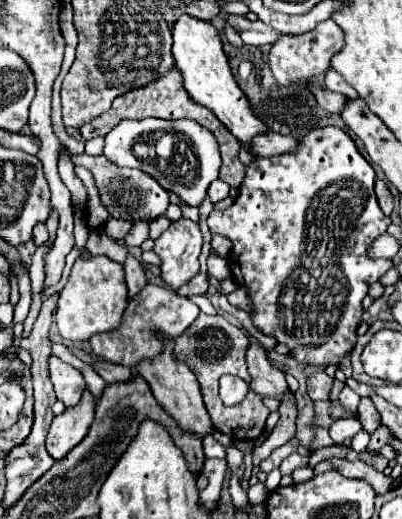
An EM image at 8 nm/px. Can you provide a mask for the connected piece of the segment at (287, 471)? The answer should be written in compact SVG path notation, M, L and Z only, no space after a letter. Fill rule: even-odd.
M311 450L307 456L300 455L295 452L285 458L280 464L280 472L282 475L291 475L296 467L304 466L308 463L310 456L314 451Z

